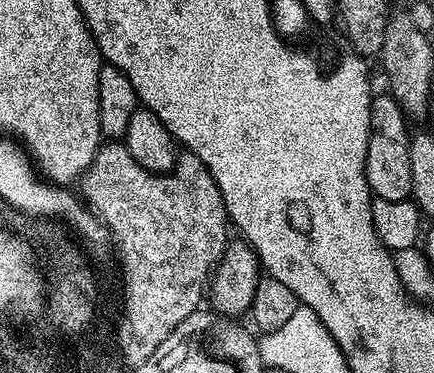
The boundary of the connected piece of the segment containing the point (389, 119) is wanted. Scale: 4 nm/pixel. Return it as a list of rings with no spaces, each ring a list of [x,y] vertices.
[[[376,94],[371,101],[371,132],[367,142],[365,157],[365,177],[371,186],[374,198],[385,198],[387,201],[411,199],[413,177],[409,174],[409,145],[412,132],[407,131],[409,120],[404,115],[399,102],[390,94]]]

